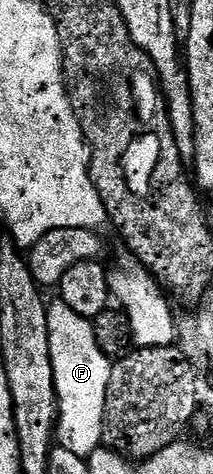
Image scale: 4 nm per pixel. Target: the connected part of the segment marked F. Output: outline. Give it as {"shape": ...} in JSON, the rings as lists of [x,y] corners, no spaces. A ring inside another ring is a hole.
{"shape":[[[61,298],[52,299],[47,305],[49,322],[49,354],[53,362],[55,393],[59,399],[59,418],[57,421],[58,447],[69,450],[84,458],[92,456],[103,444],[103,419],[105,418],[105,398],[109,390],[112,360],[97,346],[95,325],[86,320],[77,310],[72,310]]]}

